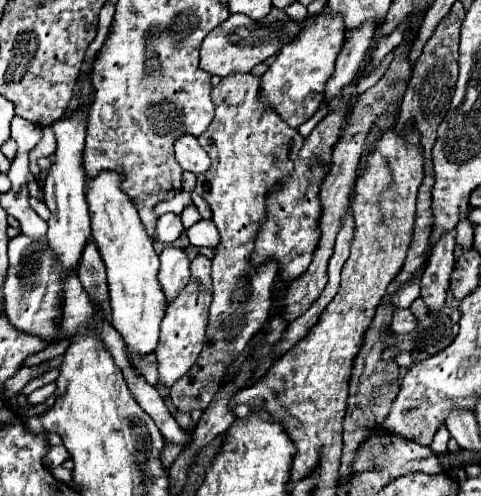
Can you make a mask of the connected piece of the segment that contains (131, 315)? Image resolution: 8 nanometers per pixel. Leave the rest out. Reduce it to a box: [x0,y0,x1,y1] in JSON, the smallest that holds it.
[85,170,167,354]

